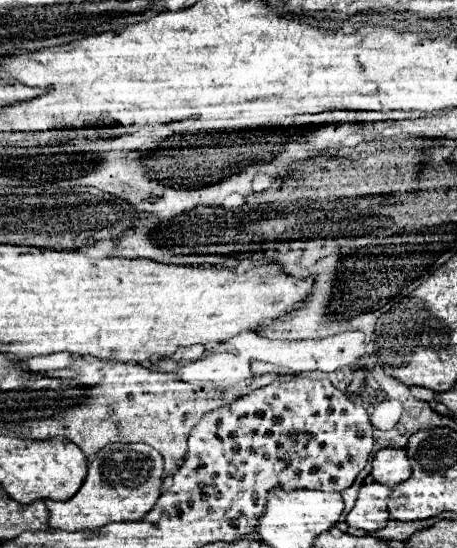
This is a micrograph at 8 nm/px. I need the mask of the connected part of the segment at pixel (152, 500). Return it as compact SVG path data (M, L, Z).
M113 443L103 447L95 461L89 463L89 473L83 487L69 501L45 501L51 513L49 525L61 531L97 529L113 521L141 521L157 503L163 487L163 457L145 443Z

